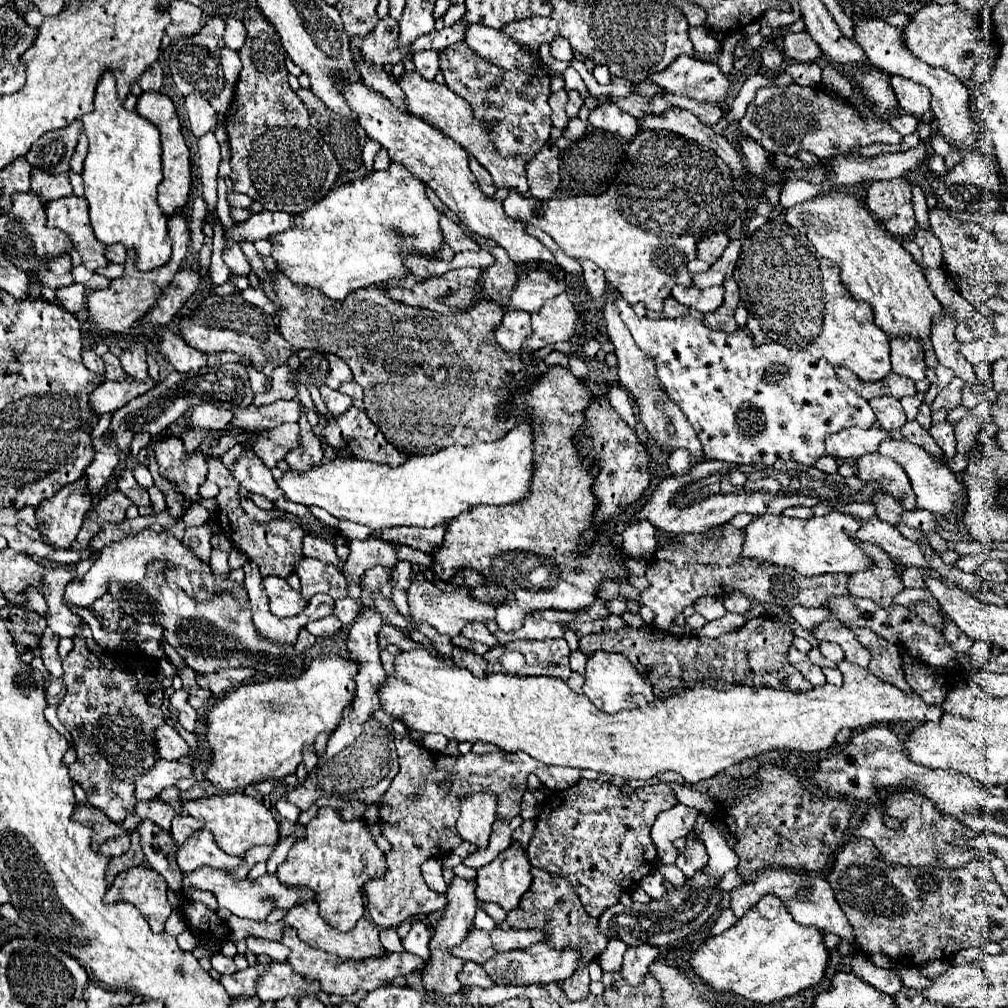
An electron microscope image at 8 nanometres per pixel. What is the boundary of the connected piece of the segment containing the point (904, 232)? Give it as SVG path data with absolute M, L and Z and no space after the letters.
M906 179L876 181L868 189L866 207L894 237L910 237L916 225L912 211L912 193Z

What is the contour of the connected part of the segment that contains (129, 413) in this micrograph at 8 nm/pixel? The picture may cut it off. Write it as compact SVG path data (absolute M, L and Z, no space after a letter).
M226 363L226 365L216 365L216 367L202 367L200 371L190 371L190 373L180 373L172 371L166 379L156 383L148 393L138 395L134 401L124 405L112 415L112 423L108 431L114 433L116 443L120 451L130 449L130 441L134 433L150 433L158 435L166 431L180 415L186 413L186 409L192 409L194 405L200 403L212 403L212 405L226 405L226 409L234 407L248 407L254 399L254 393L250 389L248 375L240 363Z

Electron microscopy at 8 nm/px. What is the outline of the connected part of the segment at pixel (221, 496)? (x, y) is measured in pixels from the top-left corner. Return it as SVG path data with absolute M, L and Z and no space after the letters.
M208 459L206 479L214 481L220 487L220 493L216 497L218 521L220 521L222 531L230 537L230 541L234 541L250 557L250 561L258 565L262 577L268 577L268 575L288 577L292 573L294 561L298 561L298 557L302 557L304 529L294 519L274 519L268 523L252 523L252 519L240 507L240 493L238 493L240 485L232 477L230 469L220 459Z

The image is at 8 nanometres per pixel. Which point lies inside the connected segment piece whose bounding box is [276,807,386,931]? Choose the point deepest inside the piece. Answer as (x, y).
(336, 858)

